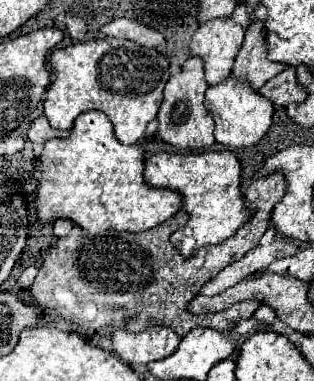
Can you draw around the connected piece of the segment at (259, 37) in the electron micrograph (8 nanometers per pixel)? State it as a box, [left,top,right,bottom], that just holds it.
[232,21,286,91]

